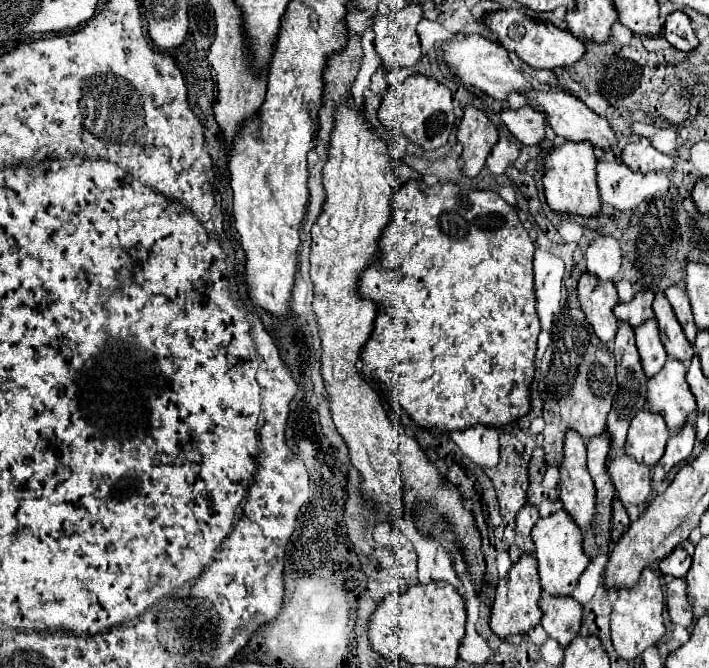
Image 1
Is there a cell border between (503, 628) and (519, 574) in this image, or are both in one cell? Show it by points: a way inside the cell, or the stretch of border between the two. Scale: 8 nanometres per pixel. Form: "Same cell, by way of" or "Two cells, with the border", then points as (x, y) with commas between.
Same cell, by way of (514, 600)

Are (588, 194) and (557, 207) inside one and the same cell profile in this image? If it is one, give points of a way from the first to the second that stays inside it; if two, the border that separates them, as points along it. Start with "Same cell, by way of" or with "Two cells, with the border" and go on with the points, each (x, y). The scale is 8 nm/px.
Same cell, by way of (582, 193)

